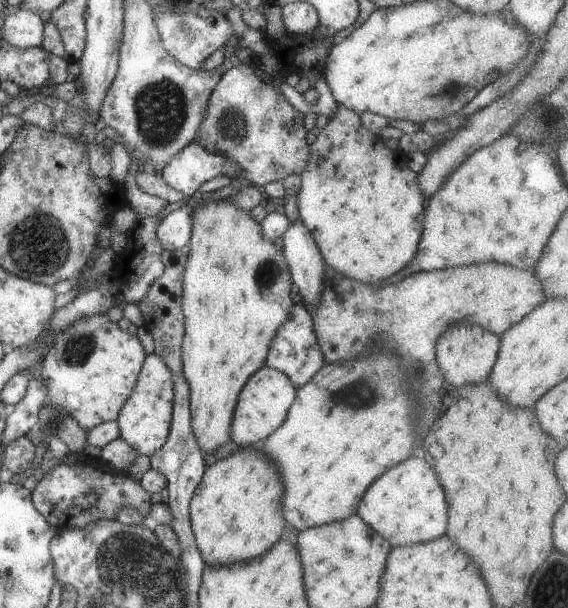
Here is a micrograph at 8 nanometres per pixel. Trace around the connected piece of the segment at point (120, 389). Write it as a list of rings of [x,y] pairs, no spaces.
[[[104,314],[89,316],[73,322],[55,338],[40,364],[41,380],[47,388],[46,404],[65,410],[85,432],[103,422],[116,421],[117,414],[131,394],[138,378],[145,352],[136,336],[120,330],[116,323],[109,322]]]

